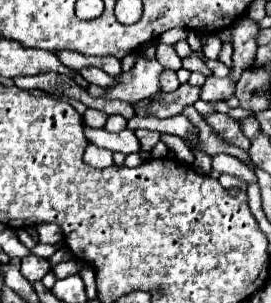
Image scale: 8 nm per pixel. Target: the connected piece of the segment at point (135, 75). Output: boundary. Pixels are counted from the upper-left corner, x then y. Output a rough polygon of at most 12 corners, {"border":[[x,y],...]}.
{"border":[[142,54],[106,98],[136,102],[160,90],[162,66]]}

